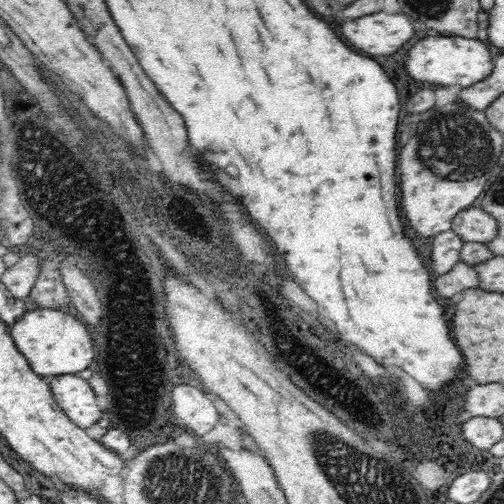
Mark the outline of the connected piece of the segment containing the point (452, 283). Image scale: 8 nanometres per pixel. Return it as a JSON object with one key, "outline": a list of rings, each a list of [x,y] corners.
{"outline":[[[458,261],[456,266],[434,280],[434,288],[442,298],[450,298],[454,294],[464,293],[468,289],[477,288],[480,279],[472,265]]]}

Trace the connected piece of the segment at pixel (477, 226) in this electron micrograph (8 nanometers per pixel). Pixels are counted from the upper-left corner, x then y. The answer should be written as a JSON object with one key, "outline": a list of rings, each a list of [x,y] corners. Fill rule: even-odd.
{"outline":[[[480,207],[461,210],[452,220],[451,229],[465,243],[488,243],[498,235],[496,219]]]}

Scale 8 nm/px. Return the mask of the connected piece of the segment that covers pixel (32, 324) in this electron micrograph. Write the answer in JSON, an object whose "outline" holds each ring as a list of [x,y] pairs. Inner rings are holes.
{"outline":[[[48,308],[25,312],[13,325],[9,333],[16,348],[26,357],[28,365],[36,375],[59,377],[60,375],[79,375],[79,372],[92,367],[94,343],[90,339],[87,325],[70,314]]]}

